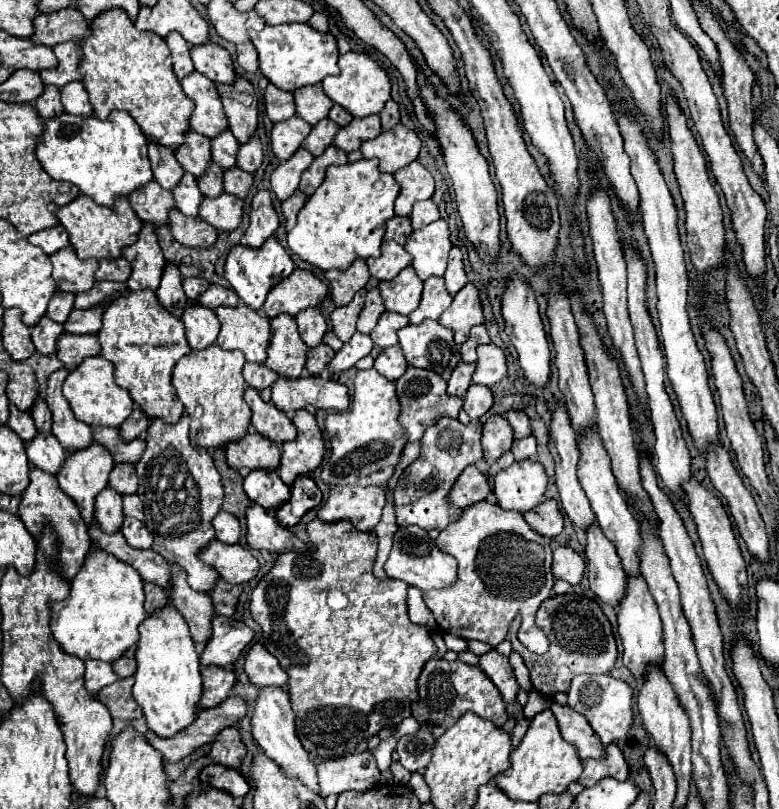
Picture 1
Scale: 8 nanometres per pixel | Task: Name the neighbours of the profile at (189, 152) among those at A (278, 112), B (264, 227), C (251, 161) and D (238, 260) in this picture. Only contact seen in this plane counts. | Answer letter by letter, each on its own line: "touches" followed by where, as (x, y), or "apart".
A: apart
B: apart
C: apart
D: apart

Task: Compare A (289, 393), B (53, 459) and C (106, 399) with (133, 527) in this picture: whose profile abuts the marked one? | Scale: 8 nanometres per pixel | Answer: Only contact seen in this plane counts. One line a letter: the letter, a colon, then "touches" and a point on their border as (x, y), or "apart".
A: apart
B: apart
C: apart

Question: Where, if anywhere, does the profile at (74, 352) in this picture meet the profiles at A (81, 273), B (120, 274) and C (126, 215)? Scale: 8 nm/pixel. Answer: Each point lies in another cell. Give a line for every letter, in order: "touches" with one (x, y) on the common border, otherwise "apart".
A: apart
B: apart
C: apart

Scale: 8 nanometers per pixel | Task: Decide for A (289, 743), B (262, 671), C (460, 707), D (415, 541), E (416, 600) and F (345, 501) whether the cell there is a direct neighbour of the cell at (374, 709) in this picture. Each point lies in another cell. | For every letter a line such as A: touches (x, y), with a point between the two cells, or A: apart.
A: touches (295, 727)
B: touches (279, 664)
C: touches (417, 684)
D: touches (400, 580)
E: touches (409, 616)
F: touches (351, 521)

